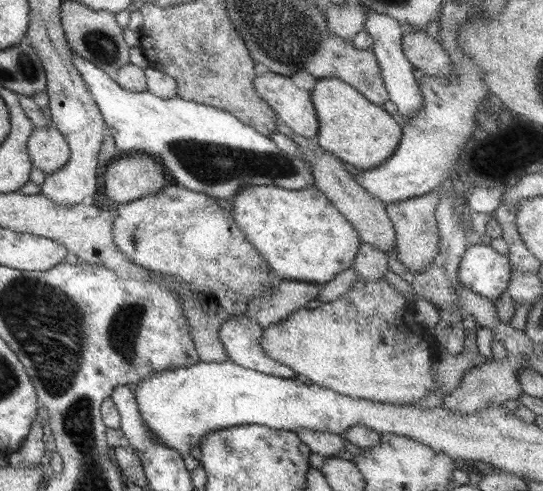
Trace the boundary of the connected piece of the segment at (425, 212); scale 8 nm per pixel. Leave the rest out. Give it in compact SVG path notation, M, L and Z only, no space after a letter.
M435 190L424 196L412 197L386 206L388 217L393 223L396 234L396 250L399 261L414 274L419 274L431 265L438 252L440 234L438 233L438 222L435 218L439 192Z

